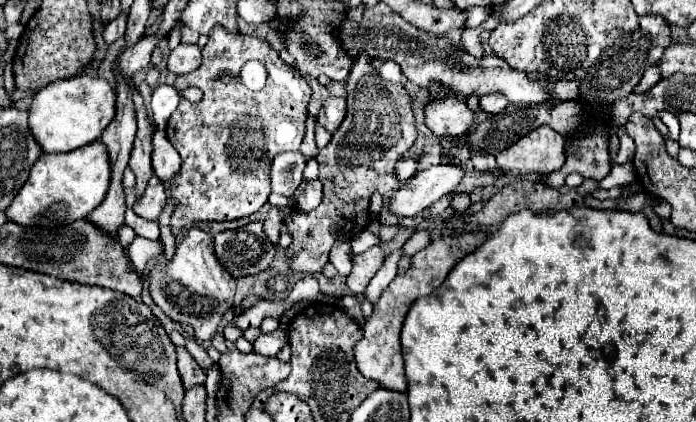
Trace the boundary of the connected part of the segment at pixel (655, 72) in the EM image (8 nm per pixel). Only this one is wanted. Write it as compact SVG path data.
M651 66L651 68L649 68L645 74L643 74L643 78L639 80L639 84L635 86L635 92L637 92L637 94L641 94L641 92L647 92L647 88L655 86L655 84L659 82L659 78L661 78L659 66Z

